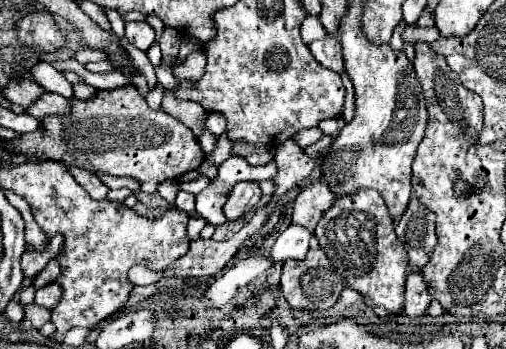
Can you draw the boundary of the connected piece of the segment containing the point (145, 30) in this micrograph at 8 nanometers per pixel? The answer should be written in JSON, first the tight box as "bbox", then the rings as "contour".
{"bbox":[125,22,155,52],"contour":[[[127,22],[125,36],[133,46],[147,52],[149,46],[155,42],[155,28],[147,22]]]}

